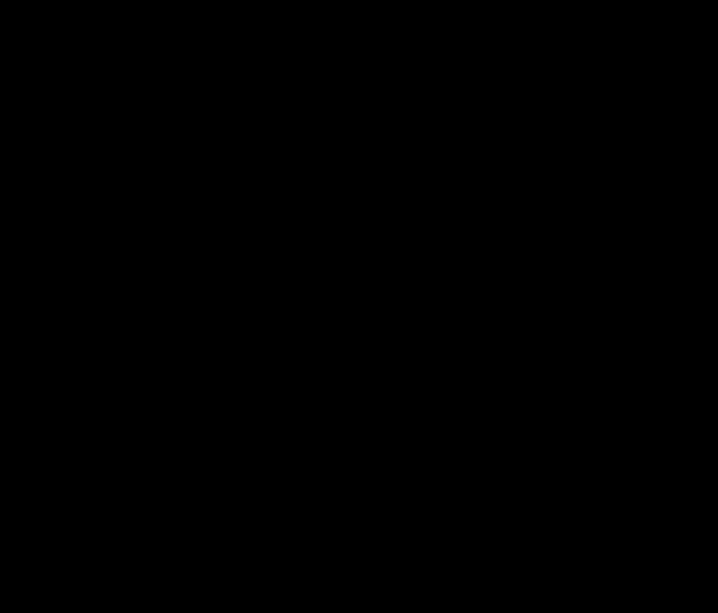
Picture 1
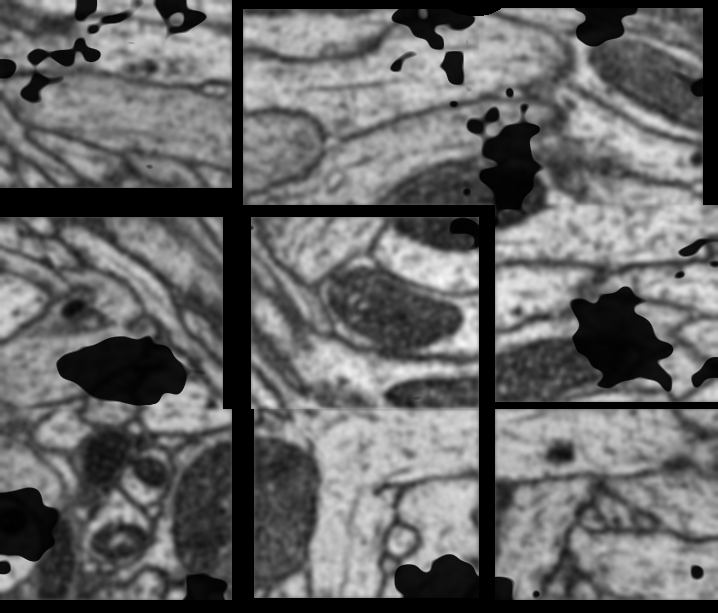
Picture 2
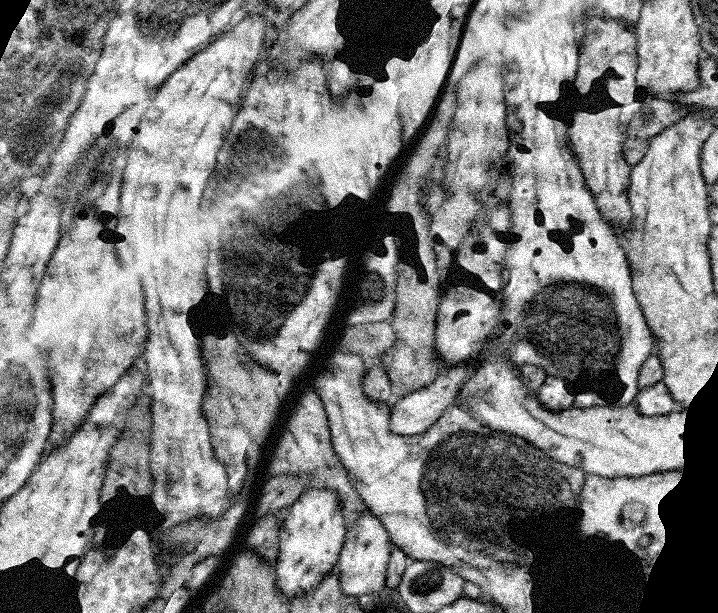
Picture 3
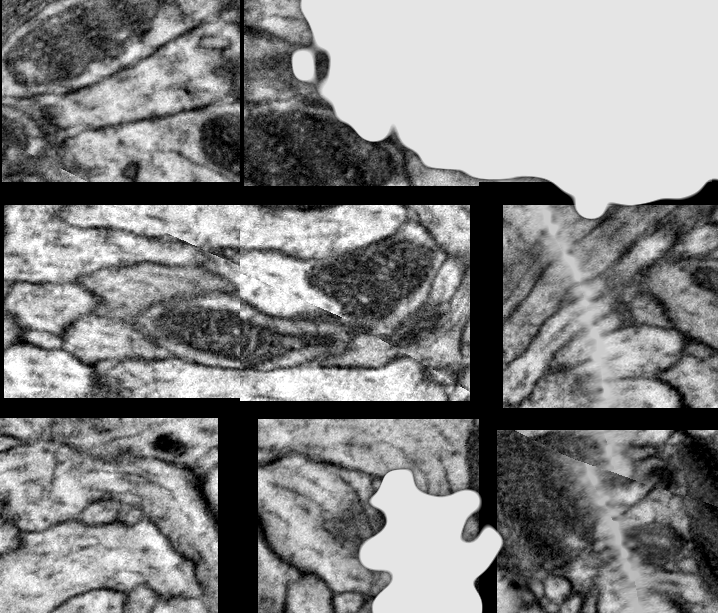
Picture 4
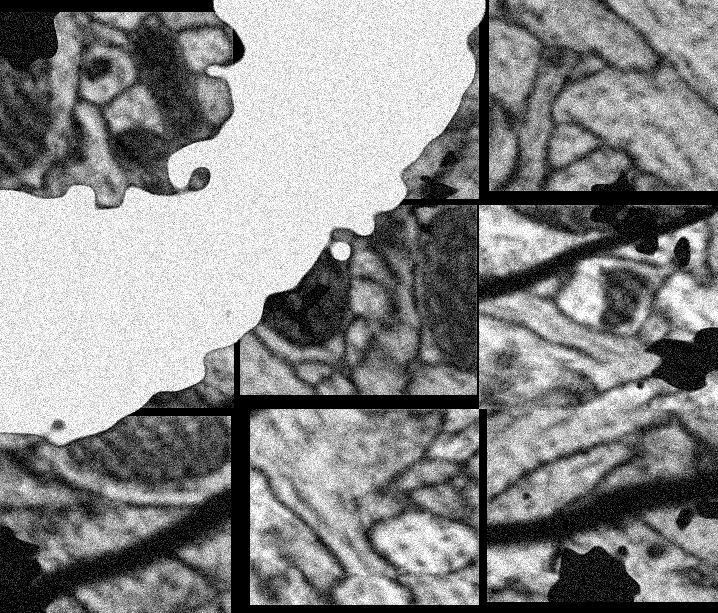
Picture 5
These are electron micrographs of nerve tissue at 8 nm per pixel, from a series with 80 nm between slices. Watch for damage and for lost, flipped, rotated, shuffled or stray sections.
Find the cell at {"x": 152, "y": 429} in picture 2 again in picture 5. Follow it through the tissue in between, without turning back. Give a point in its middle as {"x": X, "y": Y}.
{"x": 375, "y": 600}

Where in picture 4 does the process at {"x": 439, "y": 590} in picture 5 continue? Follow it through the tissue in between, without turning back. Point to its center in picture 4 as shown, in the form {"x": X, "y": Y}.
{"x": 707, "y": 383}

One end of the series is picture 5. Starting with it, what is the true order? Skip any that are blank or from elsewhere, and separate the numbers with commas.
5, 3, 4, 2

